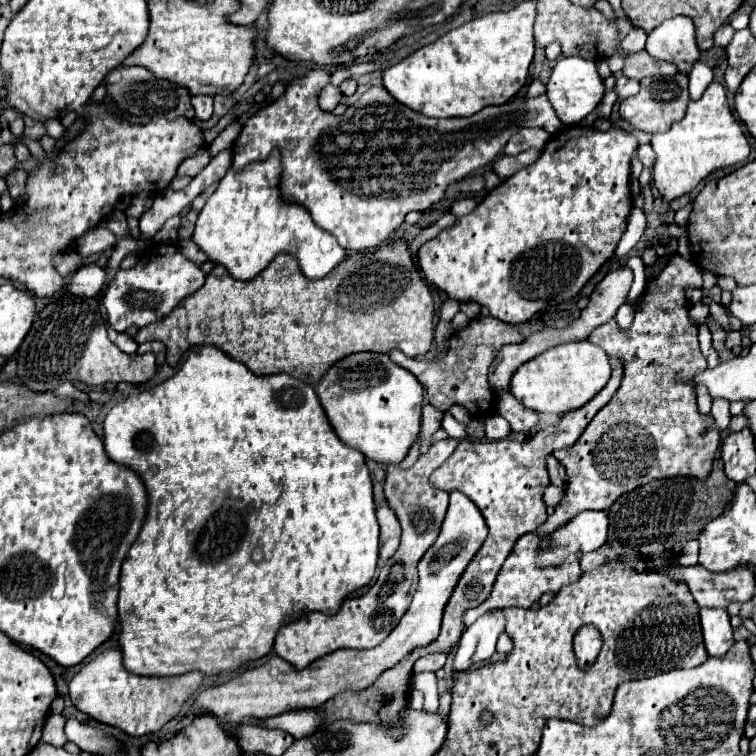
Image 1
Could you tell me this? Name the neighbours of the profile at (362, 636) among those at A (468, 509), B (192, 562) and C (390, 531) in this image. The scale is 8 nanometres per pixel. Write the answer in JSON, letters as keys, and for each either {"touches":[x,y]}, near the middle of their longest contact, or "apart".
{"A":{"touches":[397,622]},"B":{"touches":[303,614]},"C":{"touches":[400,532]}}

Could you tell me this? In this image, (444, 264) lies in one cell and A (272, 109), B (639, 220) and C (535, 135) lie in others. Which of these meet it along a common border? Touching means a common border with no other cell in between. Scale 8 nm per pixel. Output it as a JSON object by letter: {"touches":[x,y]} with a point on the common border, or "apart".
{"A":{"touches":[556,131]},"B":{"touches":[624,231]},"C":{"touches":[546,142]}}

